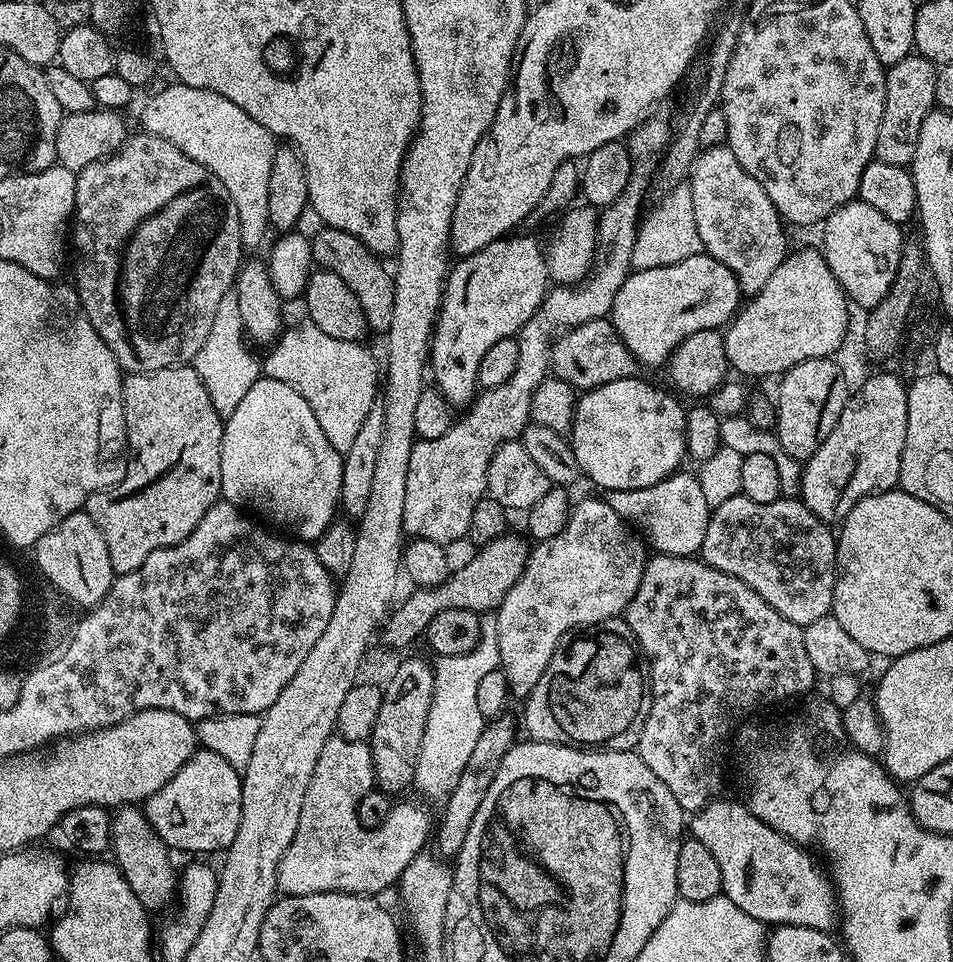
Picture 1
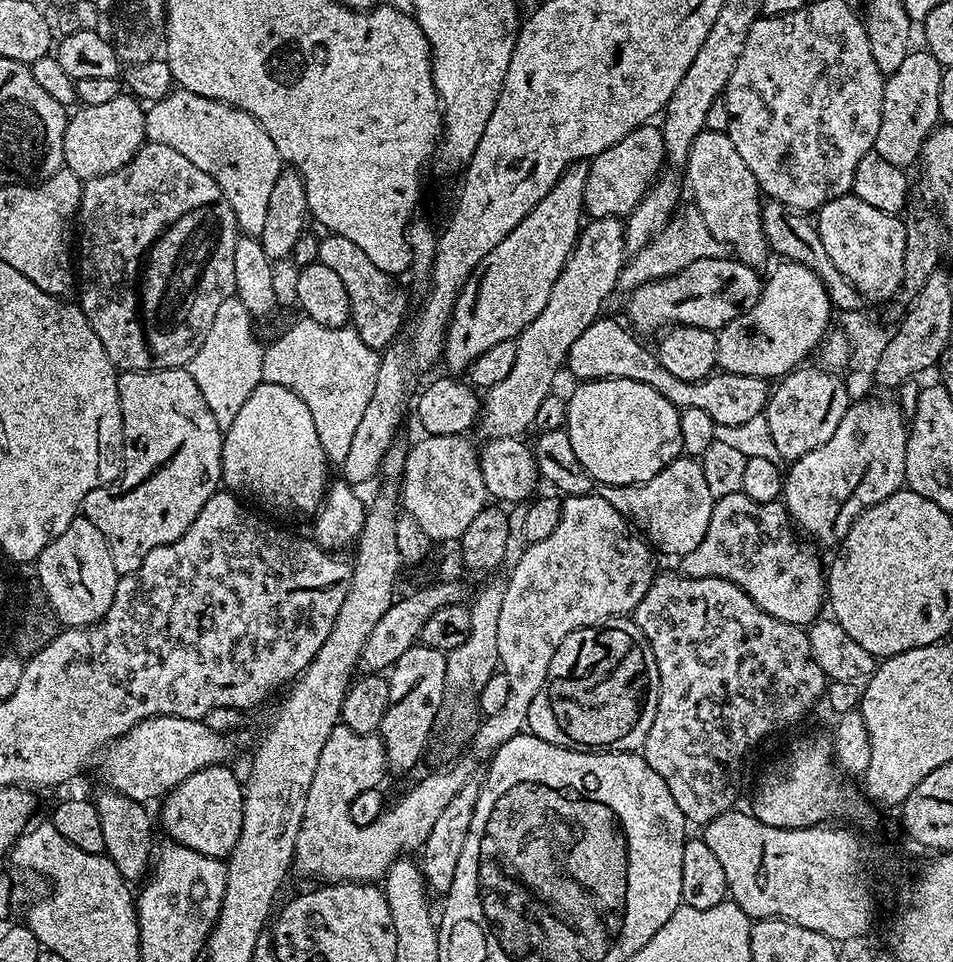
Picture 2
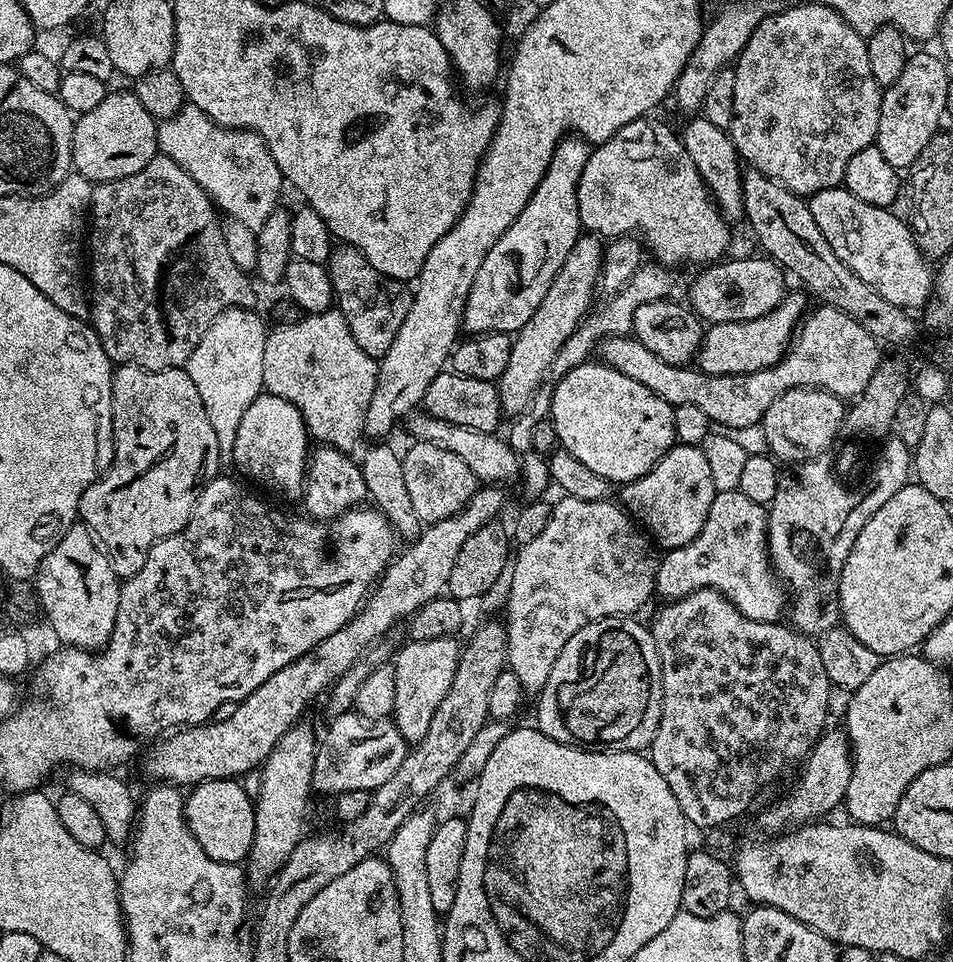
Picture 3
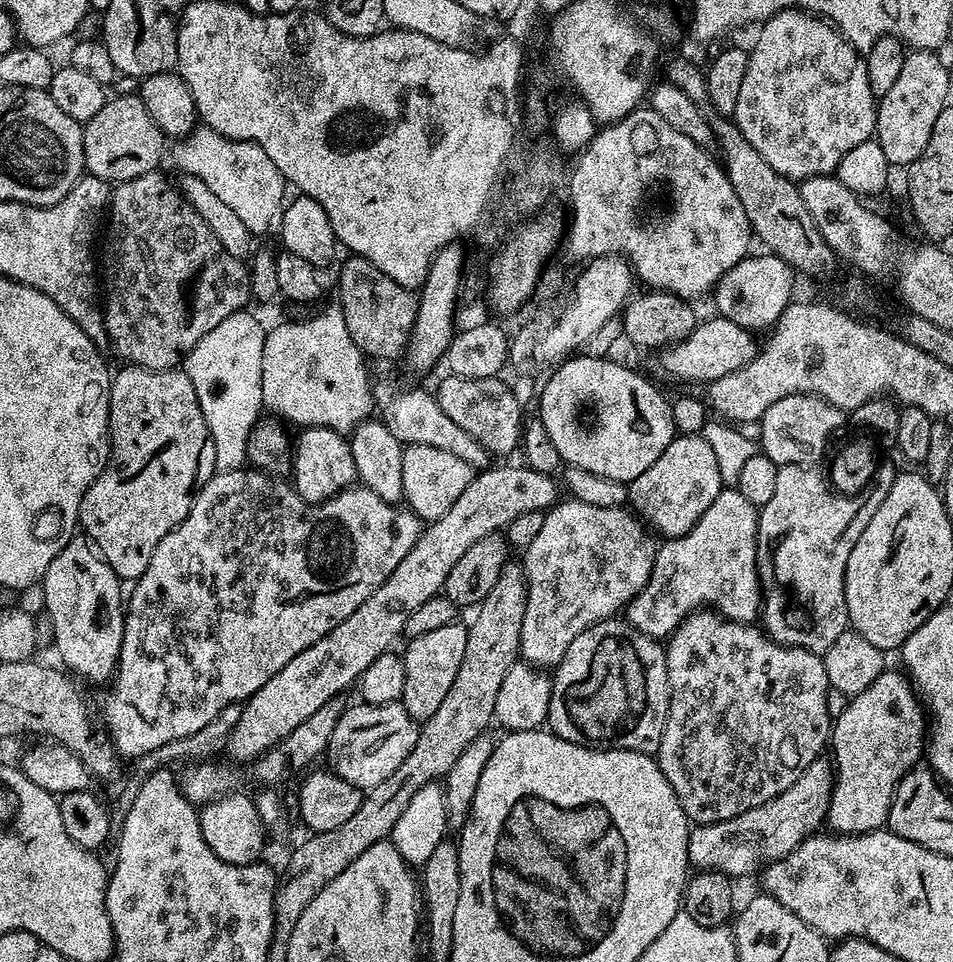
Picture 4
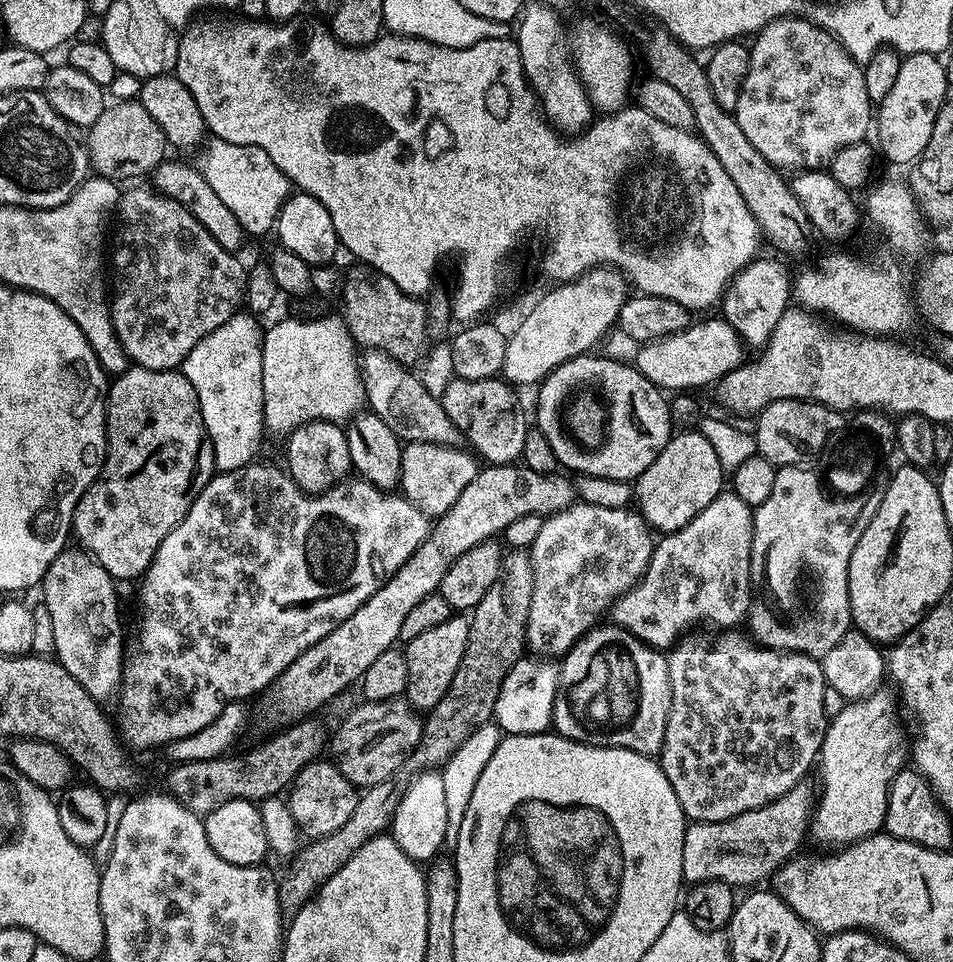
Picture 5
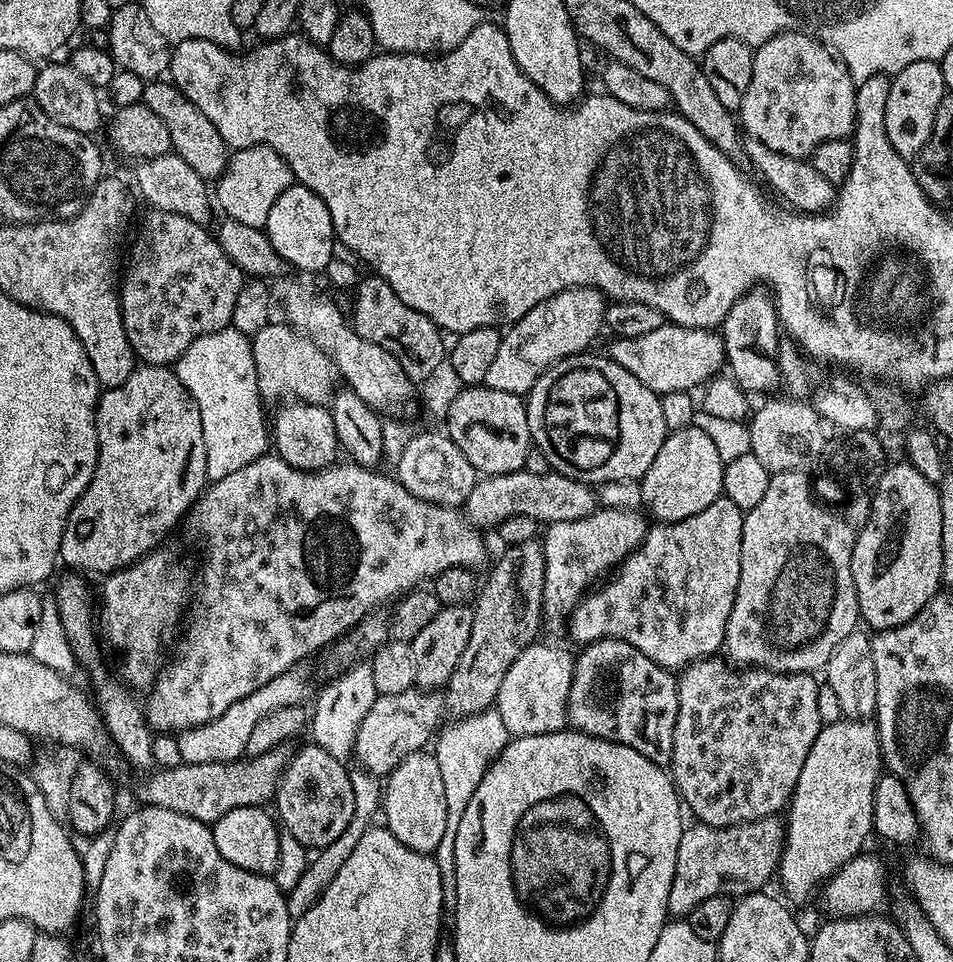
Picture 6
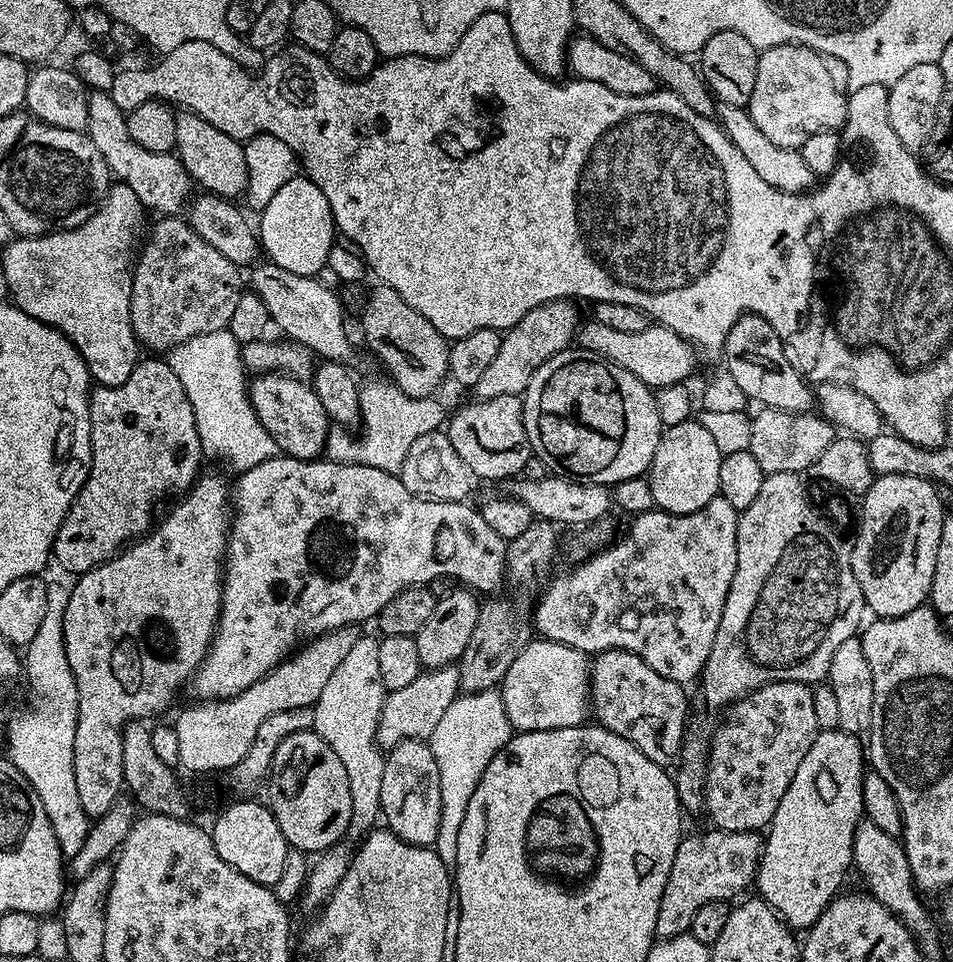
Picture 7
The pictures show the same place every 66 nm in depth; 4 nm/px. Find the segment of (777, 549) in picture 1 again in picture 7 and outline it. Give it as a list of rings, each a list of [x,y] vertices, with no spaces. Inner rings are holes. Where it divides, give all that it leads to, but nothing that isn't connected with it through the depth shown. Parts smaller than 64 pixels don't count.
[[[716,495],[708,505],[702,506],[696,513],[676,516],[659,510],[651,510],[637,515],[632,525],[624,532],[624,537],[613,539],[607,546],[591,553],[577,568],[569,572],[553,575],[547,581],[546,590],[539,593],[540,601],[534,604],[534,628],[545,640],[553,640],[556,643],[564,643],[574,650],[587,654],[605,652],[606,650],[626,650],[630,654],[638,654],[650,670],[658,670],[666,678],[681,686],[695,681],[703,673],[704,663],[710,658],[710,650],[714,646],[714,634],[718,634],[718,622],[722,618],[722,606],[726,606],[726,594],[730,590],[730,582],[734,582],[734,570],[738,562],[738,522],[740,521],[738,509],[730,506],[726,498]]]

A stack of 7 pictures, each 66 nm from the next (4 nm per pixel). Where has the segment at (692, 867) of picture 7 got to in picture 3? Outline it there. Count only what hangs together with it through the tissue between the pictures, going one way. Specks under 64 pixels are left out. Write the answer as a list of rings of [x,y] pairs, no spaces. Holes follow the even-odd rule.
[[[840,726],[829,727],[808,753],[800,770],[796,785],[777,804],[770,805],[761,814],[760,824],[768,831],[765,833],[780,834],[793,826],[803,826],[819,821],[827,817],[824,816],[827,812],[834,811],[836,807],[839,809],[843,805],[852,773],[852,750],[847,731]]]

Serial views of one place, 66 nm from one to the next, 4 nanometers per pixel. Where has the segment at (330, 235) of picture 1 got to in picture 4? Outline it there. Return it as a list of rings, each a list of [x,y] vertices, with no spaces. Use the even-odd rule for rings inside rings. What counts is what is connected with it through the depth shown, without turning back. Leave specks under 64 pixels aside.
[[[349,255],[340,268],[340,297],[338,303],[345,315],[346,330],[365,357],[377,356],[380,360],[403,357],[412,338],[416,321],[417,293],[404,288],[390,274],[382,274],[378,266],[366,262],[366,258]]]

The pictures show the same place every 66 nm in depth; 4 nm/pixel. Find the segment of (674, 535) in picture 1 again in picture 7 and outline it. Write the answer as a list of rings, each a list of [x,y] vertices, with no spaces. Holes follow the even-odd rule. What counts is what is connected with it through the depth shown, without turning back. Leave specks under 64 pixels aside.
[[[697,419],[665,429],[648,471],[655,507],[659,511],[685,516],[708,505],[719,495],[719,471],[723,457],[712,435]]]

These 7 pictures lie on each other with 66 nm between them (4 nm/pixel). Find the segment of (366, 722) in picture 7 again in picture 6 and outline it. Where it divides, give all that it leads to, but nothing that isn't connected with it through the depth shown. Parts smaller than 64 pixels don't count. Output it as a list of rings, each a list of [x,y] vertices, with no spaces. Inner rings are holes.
[[[353,663],[352,667],[345,668],[320,692],[316,705],[310,708],[310,736],[311,743],[317,744],[326,754],[334,754],[334,758],[344,760],[353,755],[352,743],[356,740],[358,726],[362,726],[362,718],[370,706],[374,706],[378,695],[374,686],[374,674],[371,663]],[[363,770],[353,771],[351,777],[352,785],[354,786],[354,818],[350,818],[350,826],[346,826],[346,830],[338,839],[330,842],[330,846],[321,848],[315,853],[316,861],[301,874],[300,881],[292,889],[287,889],[288,912],[294,918],[306,914],[306,910],[310,910],[310,906],[326,890],[326,886],[330,886],[334,874],[338,874],[338,870],[342,870],[342,862],[346,862],[346,858],[350,858],[354,846],[358,846],[358,838],[362,838],[364,831],[375,821],[372,819],[375,816],[377,819],[378,813],[381,811],[381,781],[373,776],[371,772],[365,772]]]

